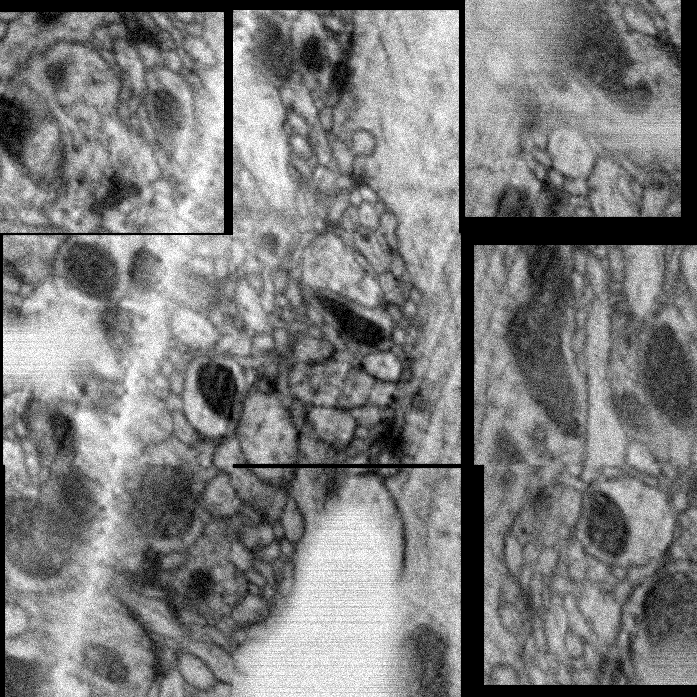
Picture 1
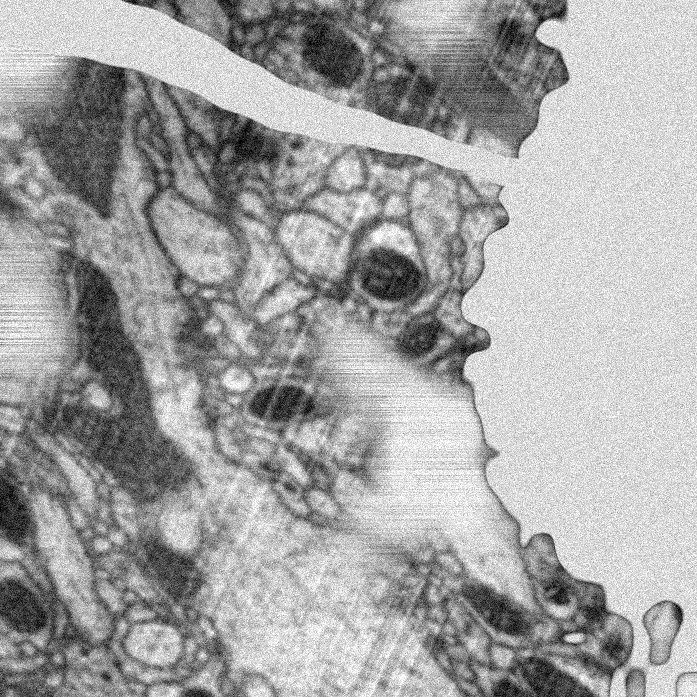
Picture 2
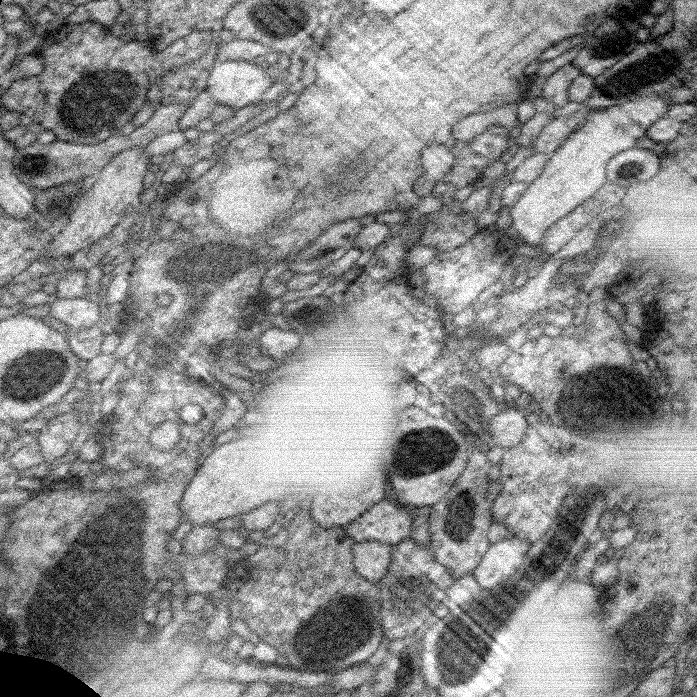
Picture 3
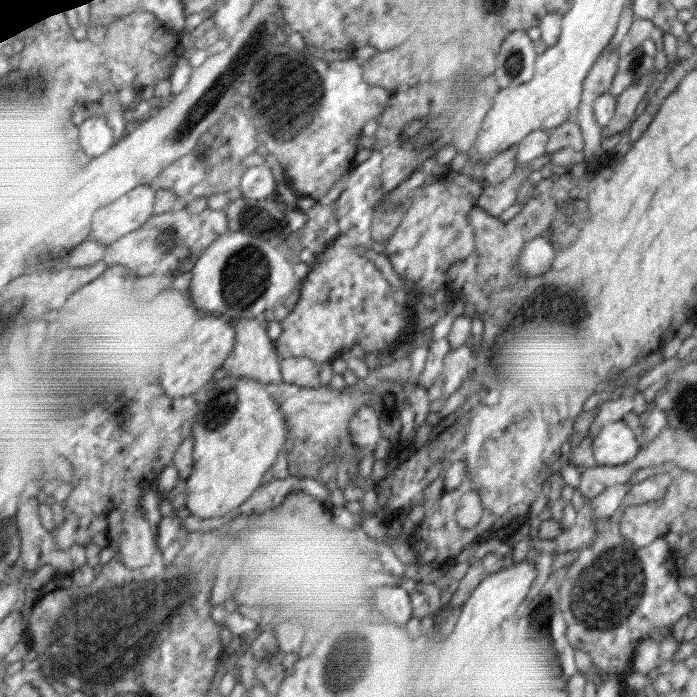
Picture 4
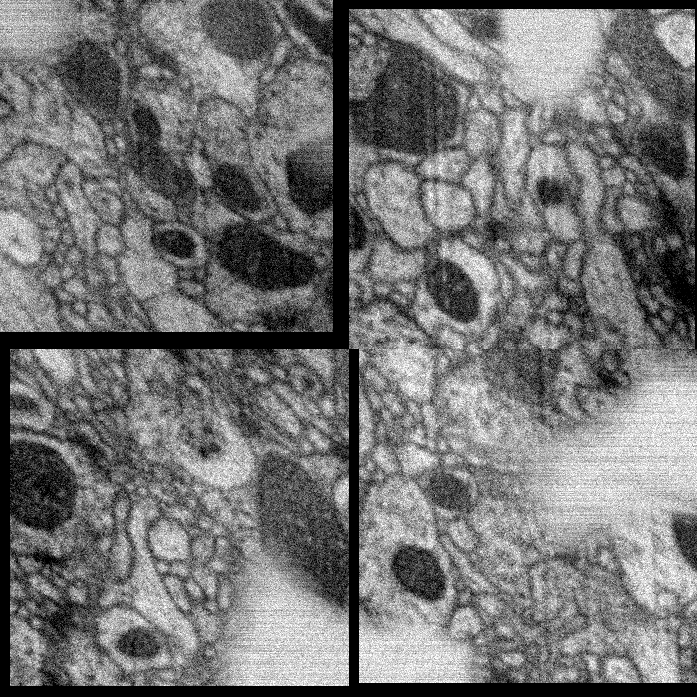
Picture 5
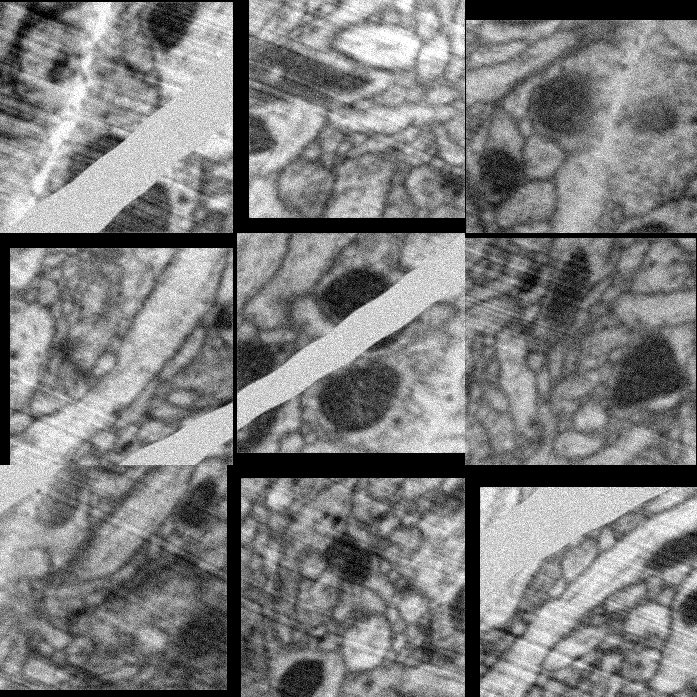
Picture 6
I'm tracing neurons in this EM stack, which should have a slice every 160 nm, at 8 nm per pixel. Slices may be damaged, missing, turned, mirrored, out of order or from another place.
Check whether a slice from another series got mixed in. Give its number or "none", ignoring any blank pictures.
none

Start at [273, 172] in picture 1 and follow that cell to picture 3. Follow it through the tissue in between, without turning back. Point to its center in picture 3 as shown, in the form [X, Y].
[570, 174]

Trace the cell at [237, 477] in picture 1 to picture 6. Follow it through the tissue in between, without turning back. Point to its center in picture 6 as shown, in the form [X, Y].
[532, 201]

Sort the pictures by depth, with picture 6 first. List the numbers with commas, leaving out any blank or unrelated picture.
6, 5, 4, 3, 2, 1

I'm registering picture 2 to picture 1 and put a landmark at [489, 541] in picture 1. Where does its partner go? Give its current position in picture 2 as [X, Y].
[91, 247]

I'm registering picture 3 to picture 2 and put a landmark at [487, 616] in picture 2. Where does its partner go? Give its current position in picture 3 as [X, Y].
[564, 129]

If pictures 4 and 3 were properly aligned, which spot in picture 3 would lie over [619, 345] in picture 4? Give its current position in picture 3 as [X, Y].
[338, 79]

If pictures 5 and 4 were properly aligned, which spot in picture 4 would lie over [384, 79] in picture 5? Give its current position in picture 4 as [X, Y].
[77, 419]

